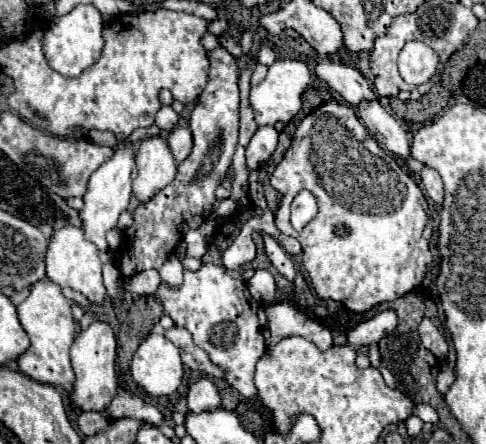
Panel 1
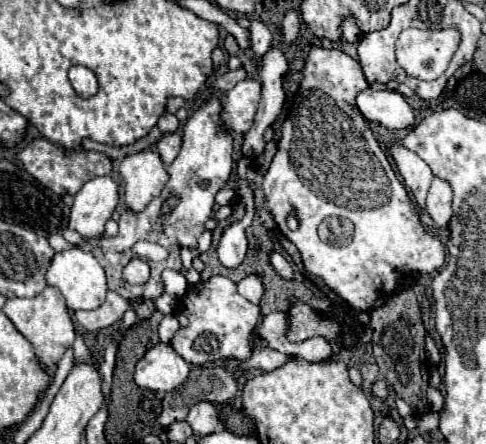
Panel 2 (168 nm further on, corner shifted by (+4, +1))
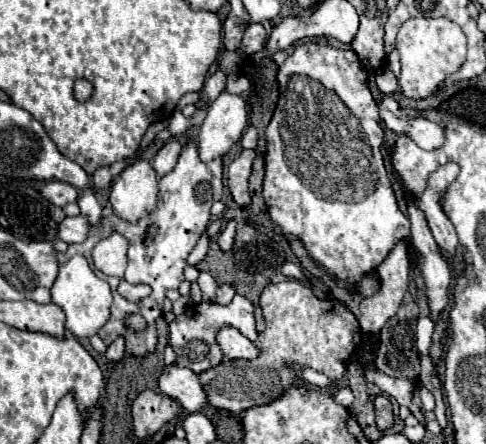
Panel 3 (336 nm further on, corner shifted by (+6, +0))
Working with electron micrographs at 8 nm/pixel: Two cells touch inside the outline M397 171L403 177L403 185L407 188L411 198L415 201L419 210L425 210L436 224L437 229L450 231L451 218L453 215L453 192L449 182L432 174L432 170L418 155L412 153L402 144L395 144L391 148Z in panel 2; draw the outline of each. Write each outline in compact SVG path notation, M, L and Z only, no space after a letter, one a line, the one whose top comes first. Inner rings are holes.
M400 143L392 146L391 155L397 171L403 177L403 185L415 201L417 208L425 210L428 190L435 176L432 170L418 155Z
M434 176L428 190L425 211L436 224L437 229L450 231L453 215L453 192L449 182Z

